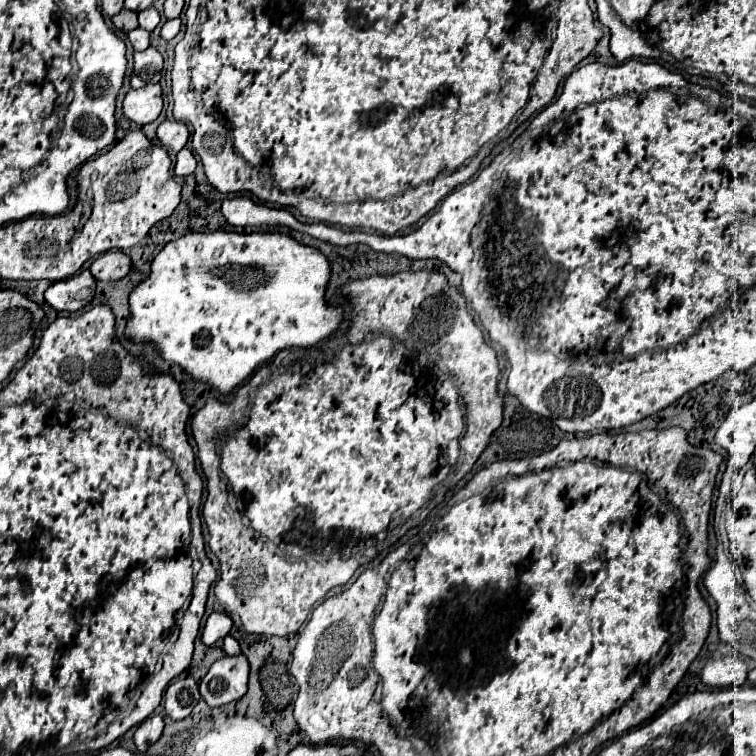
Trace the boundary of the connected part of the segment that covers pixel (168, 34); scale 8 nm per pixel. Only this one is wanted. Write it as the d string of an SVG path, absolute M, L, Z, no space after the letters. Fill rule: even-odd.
M180 18L178 20L166 20L166 24L162 26L162 38L164 40L172 40L178 32L180 32Z

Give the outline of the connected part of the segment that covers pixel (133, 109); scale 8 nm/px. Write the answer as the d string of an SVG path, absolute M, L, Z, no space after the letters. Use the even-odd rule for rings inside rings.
M146 84L140 90L130 90L124 98L124 114L138 126L154 122L162 112L160 84Z

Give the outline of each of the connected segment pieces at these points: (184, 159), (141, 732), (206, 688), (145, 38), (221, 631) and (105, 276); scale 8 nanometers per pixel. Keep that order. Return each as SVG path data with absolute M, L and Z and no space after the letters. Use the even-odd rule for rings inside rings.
M182 148L178 152L178 160L176 160L176 166L174 166L174 172L176 176L188 176L192 174L196 168L196 158L192 156L192 152L188 148Z
M154 714L154 716L146 718L146 720L138 726L138 730L136 730L136 734L134 734L134 742L136 742L138 750L140 750L140 752L146 752L148 746L154 744L154 742L160 738L162 730L164 730L164 720L162 720L162 716L156 716L156 714Z
M244 654L226 656L212 664L200 682L200 694L210 708L234 702L246 694L248 660Z
M136 28L136 30L128 32L128 40L134 46L134 50L146 50L150 46L150 32Z
M212 612L202 628L202 642L206 646L212 646L216 640L224 638L232 628L232 618L224 612Z
M112 250L112 252L104 252L100 254L92 266L90 272L96 280L120 280L130 272L130 258L120 252L120 250Z

